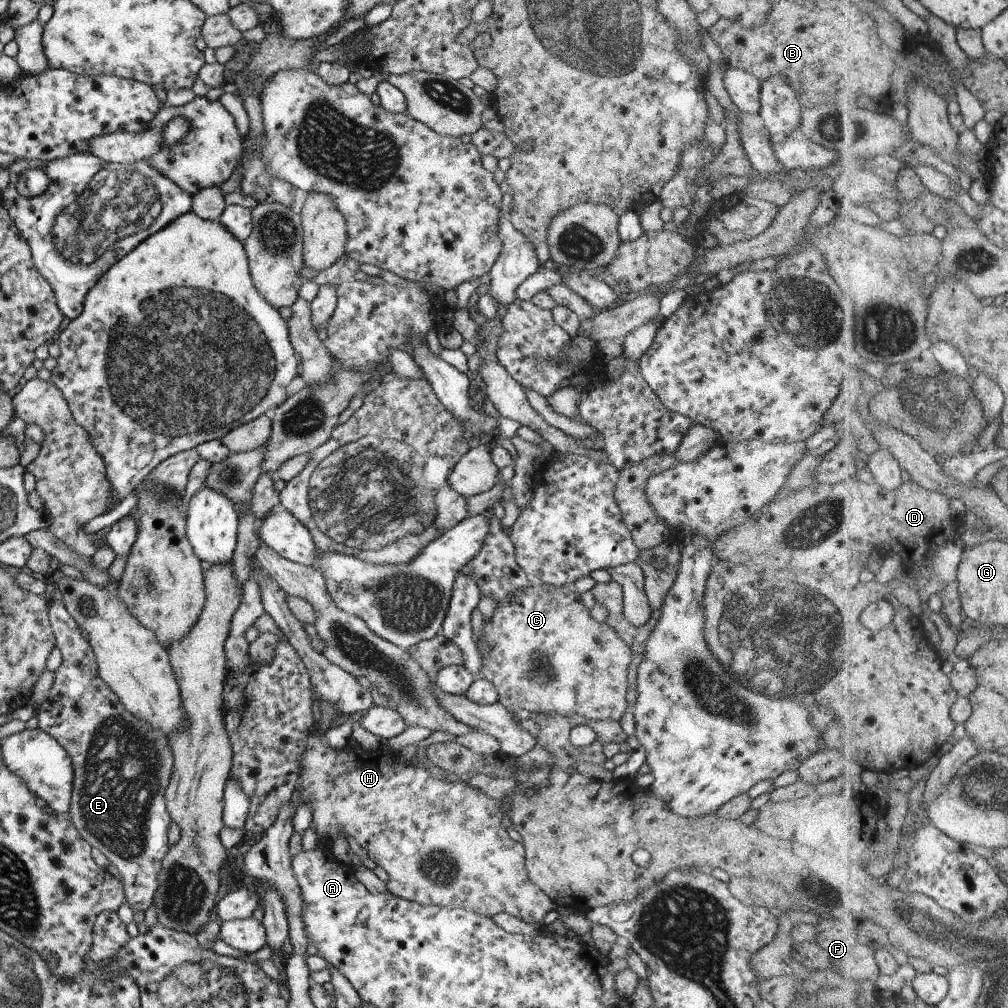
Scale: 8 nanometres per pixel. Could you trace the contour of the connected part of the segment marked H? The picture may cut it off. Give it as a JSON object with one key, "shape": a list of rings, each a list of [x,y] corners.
{"shape":[[[316,732],[306,736],[298,762],[295,789],[299,792],[299,801],[309,806],[309,827],[313,828],[316,840],[322,847],[327,842],[328,847],[331,831],[334,835],[341,832],[344,838],[353,838],[368,858],[385,870],[389,877],[386,890],[395,897],[419,905],[460,907],[489,918],[504,912],[527,924],[541,924],[548,912],[557,910],[528,880],[522,845],[511,840],[501,825],[499,802],[473,790],[466,782],[449,783],[431,778],[425,768],[396,759],[388,748],[364,749],[351,737],[341,749],[333,749]]]}

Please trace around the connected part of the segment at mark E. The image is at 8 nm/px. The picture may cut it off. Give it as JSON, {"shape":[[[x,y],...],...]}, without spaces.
{"shape":[[[58,595],[47,601],[47,604],[48,621],[54,646],[61,654],[61,663],[54,670],[47,698],[35,708],[38,728],[63,747],[72,764],[72,789],[66,815],[68,820],[90,847],[97,848],[117,868],[124,890],[124,901],[132,912],[145,912],[152,904],[161,859],[170,846],[166,836],[171,822],[163,800],[163,791],[169,782],[173,762],[167,736],[131,716],[98,677],[92,648],[81,636],[77,623],[69,616]]]}

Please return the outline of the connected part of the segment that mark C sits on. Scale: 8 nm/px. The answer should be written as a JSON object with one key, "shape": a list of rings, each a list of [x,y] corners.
{"shape":[[[533,581],[527,590],[513,594],[509,602],[497,604],[491,618],[483,621],[479,643],[487,646],[487,652],[480,654],[479,677],[493,686],[497,701],[510,714],[513,710],[525,710],[529,714],[578,715],[591,720],[619,722],[623,718],[629,708],[625,694],[631,652],[613,629],[589,616],[589,611],[579,599],[572,585],[555,587]]]}

